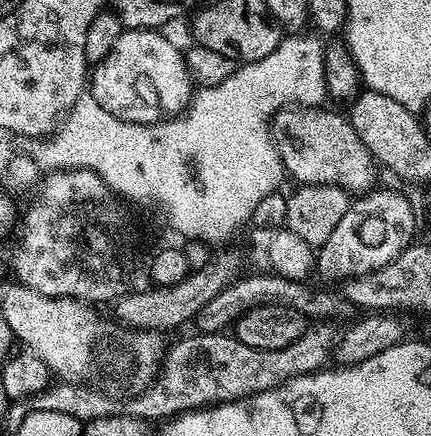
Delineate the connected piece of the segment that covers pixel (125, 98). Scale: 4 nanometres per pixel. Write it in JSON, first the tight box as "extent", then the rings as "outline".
{"extent":[91,29,195,124],"outline":[[[126,29],[119,40],[115,40],[115,48],[111,48],[103,61],[92,67],[91,93],[103,108],[107,108],[107,112],[111,112],[111,116],[119,116],[128,122],[151,124],[162,121],[166,116],[180,114],[189,105],[195,93],[195,83],[189,74],[186,55],[181,50],[177,51],[176,44],[161,34],[164,33],[156,29]]]}

